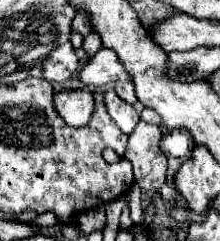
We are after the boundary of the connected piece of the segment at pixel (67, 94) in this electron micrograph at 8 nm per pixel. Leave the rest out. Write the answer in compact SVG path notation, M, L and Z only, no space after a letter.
M63 89L53 95L55 109L71 127L83 127L93 113L93 95L89 89Z

